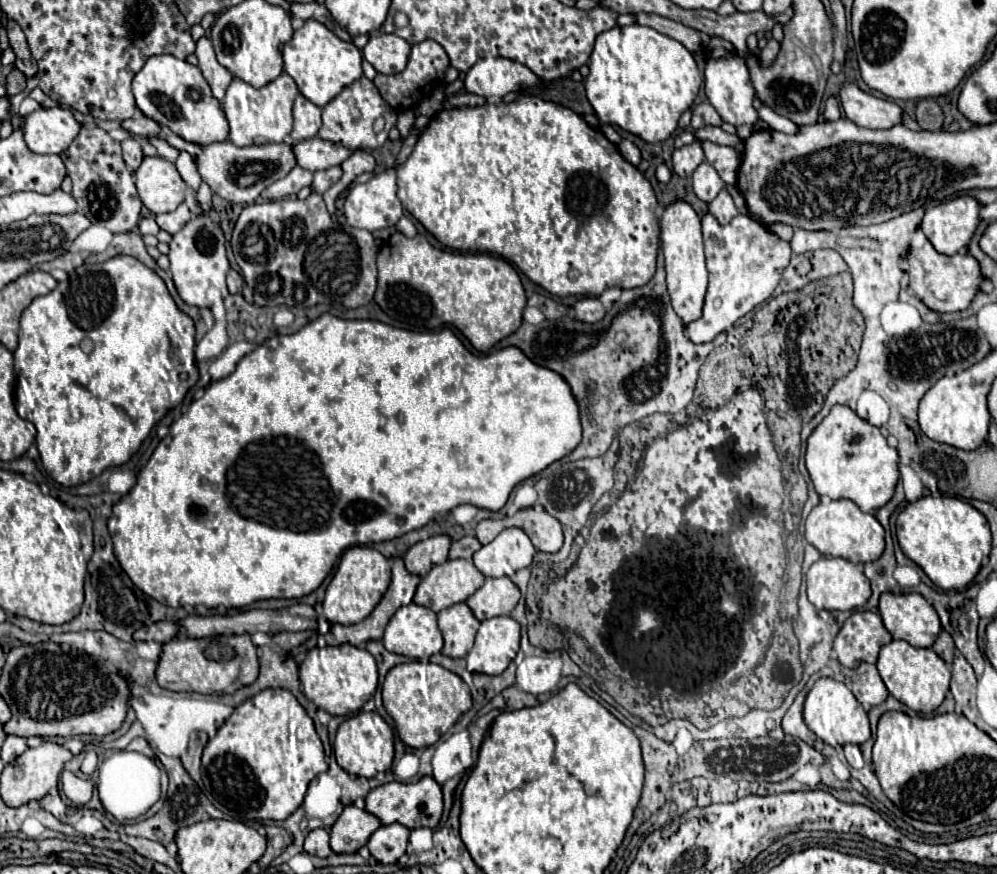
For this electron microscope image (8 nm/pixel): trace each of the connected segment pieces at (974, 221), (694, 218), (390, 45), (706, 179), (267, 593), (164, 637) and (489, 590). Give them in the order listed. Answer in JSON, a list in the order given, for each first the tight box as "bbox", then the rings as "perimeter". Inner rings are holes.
[{"bbox":[922,196,980,254],"perimeter":[[[958,196],[926,210],[922,230],[942,254],[956,254],[970,244],[980,224],[980,204],[972,196]]]},{"bbox":[660,202,708,324],"perimeter":[[[674,202],[668,206],[660,220],[660,242],[666,258],[666,282],[672,298],[674,312],[684,324],[700,318],[704,306],[704,294],[708,288],[708,270],[704,260],[704,244],[702,244],[702,226],[700,216],[686,202]]]},{"bbox":[362,34,410,74],"perimeter":[[[372,34],[362,48],[364,58],[380,74],[398,74],[406,68],[410,56],[410,44],[396,34]]]},{"bbox":[692,162,724,204],"perimeter":[[[702,162],[692,174],[692,188],[694,188],[696,196],[700,200],[704,200],[706,204],[710,204],[716,198],[716,194],[722,190],[722,186],[724,186],[722,178],[708,162]]]},{"bbox":[108,314,580,608],"perimeter":[[[322,314],[300,332],[274,336],[246,354],[230,376],[214,382],[200,400],[192,402],[190,410],[172,424],[170,434],[158,444],[148,464],[140,470],[132,492],[114,504],[108,530],[112,534],[114,554],[124,572],[136,588],[160,604],[172,608],[186,604],[244,608],[268,598],[302,598],[324,582],[340,554],[350,546],[394,540],[426,526],[430,520],[448,514],[460,504],[498,512],[518,482],[568,456],[576,444],[580,444],[580,436],[580,408],[568,382],[558,372],[532,364],[516,346],[486,356],[474,356],[450,328],[440,332],[416,332],[376,320],[342,320],[332,314]]]},{"bbox":[134,622,178,642],"perimeter":[[[156,622],[154,628],[140,628],[134,632],[134,640],[156,640],[156,642],[168,642],[174,636],[178,636],[178,624],[176,622]]]},{"bbox":[466,576,520,620],"perimeter":[[[502,576],[502,578],[486,578],[482,588],[476,594],[472,594],[466,600],[466,604],[478,620],[486,620],[510,614],[518,604],[518,600],[520,590],[510,578]]]}]

